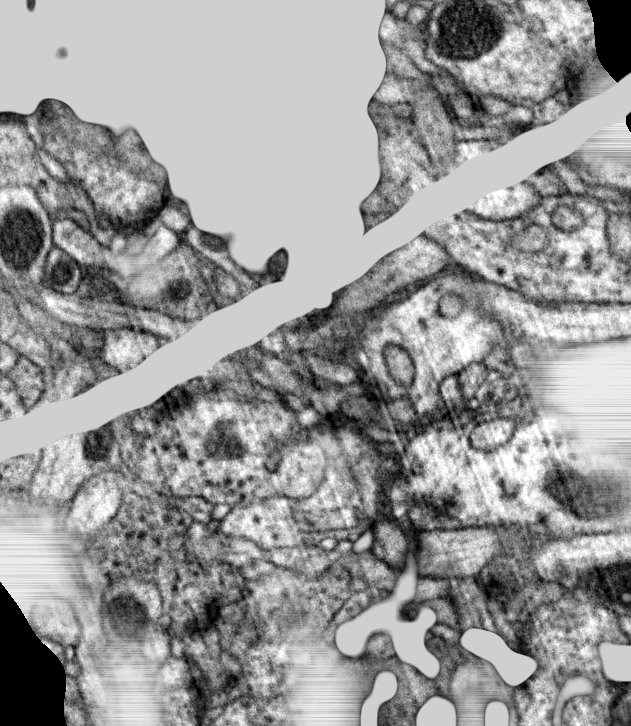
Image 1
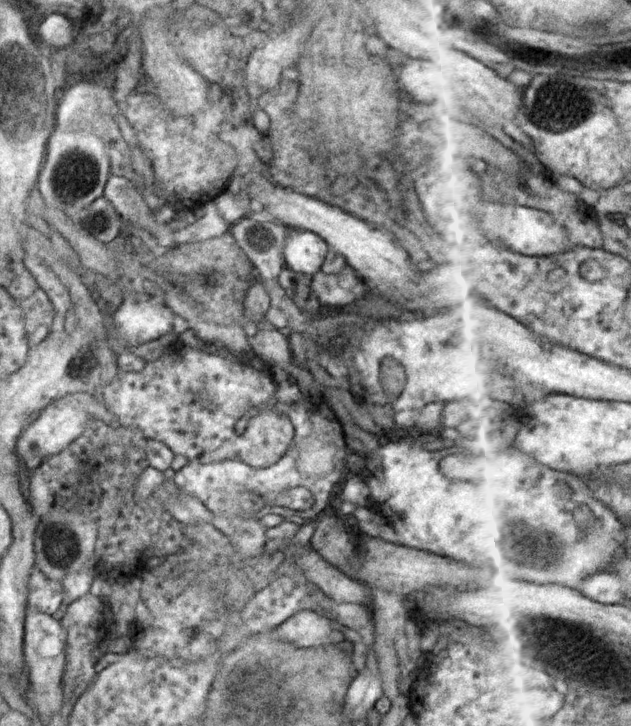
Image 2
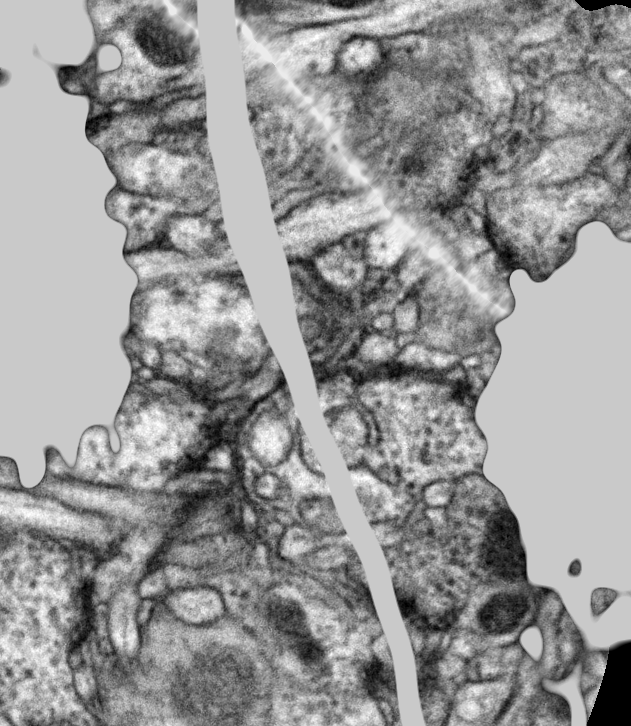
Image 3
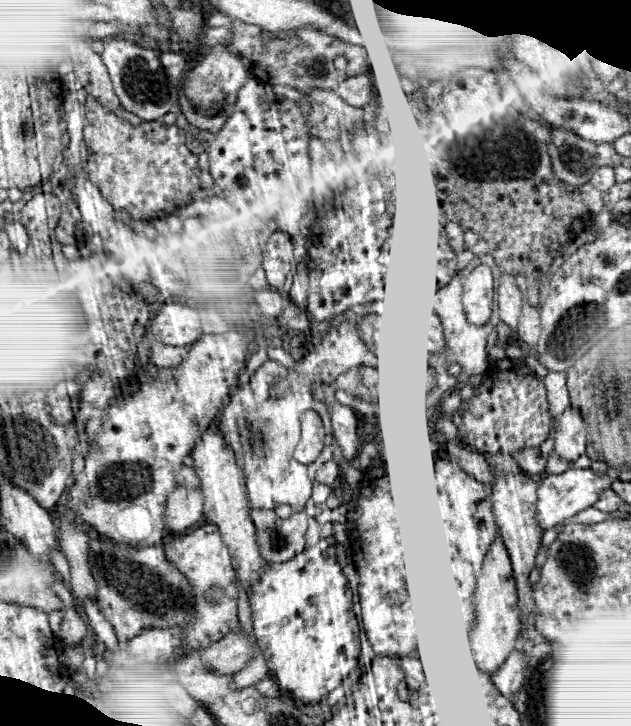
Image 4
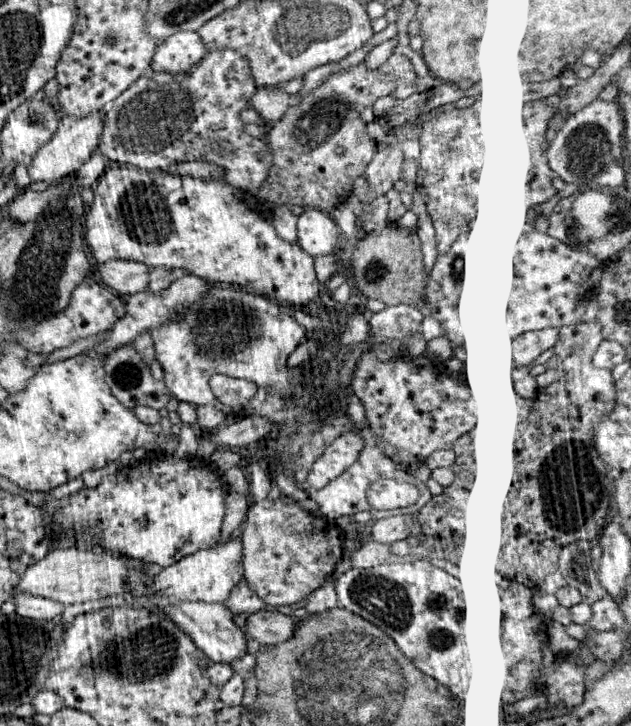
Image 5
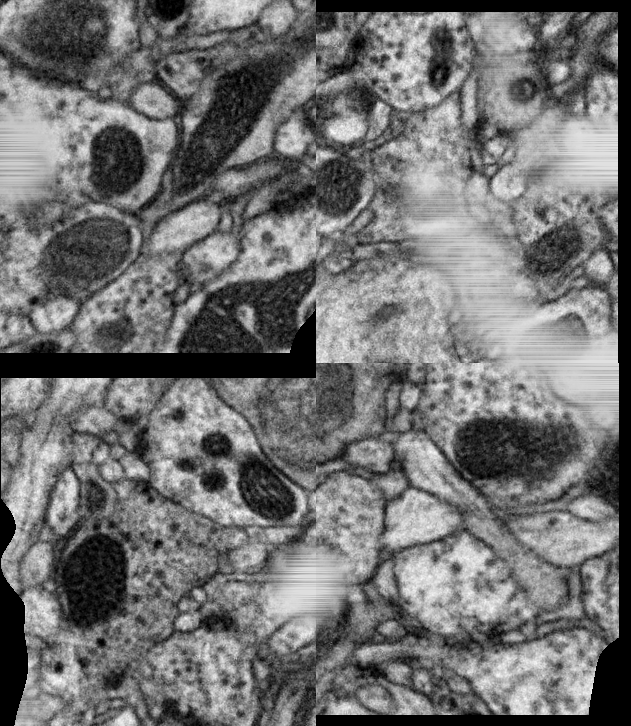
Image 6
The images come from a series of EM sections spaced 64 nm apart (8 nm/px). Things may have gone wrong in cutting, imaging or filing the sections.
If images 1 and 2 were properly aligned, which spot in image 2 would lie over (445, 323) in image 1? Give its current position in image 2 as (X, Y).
(453, 353)

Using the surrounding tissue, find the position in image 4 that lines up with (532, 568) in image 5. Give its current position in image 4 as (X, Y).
(571, 206)

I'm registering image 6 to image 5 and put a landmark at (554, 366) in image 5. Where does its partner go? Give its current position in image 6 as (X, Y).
(97, 704)

